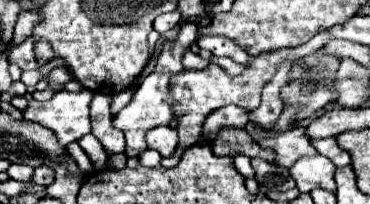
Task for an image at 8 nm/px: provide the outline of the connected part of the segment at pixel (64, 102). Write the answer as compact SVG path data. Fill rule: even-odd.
M81 89L79 93L61 91L55 93L49 101L29 101L27 111L23 117L35 121L47 129L55 131L59 145L67 145L77 141L85 133L91 133L91 119L89 119L89 103L93 99L93 91Z

